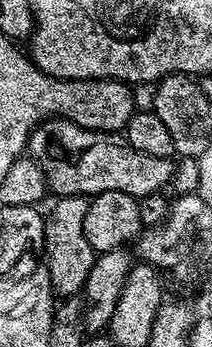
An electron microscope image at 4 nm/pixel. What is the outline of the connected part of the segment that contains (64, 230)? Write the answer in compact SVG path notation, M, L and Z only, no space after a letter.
M74 194L68 198L56 197L54 201L51 211L46 211L43 224L43 250L45 255L47 254L45 265L56 295L75 296L86 287L87 277L97 257L95 249L89 244L89 240L85 240L85 212L87 211L88 199L84 195Z

